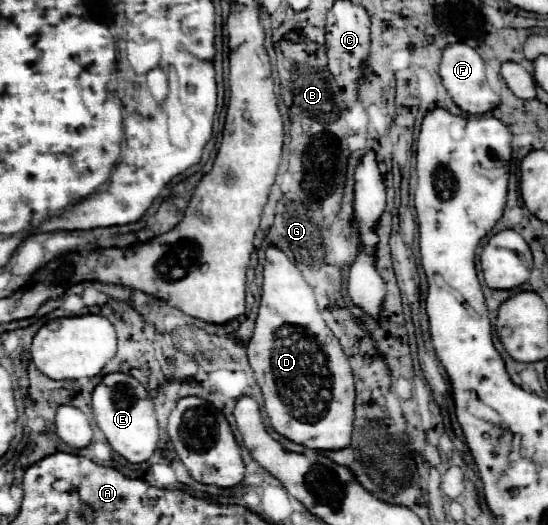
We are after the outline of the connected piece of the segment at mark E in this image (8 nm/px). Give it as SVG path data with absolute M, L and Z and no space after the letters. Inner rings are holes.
M124 372L102 376L100 384L94 388L92 404L98 428L104 432L106 440L120 456L138 464L146 462L154 454L158 444L158 424L156 424L154 404L146 388L136 378Z

